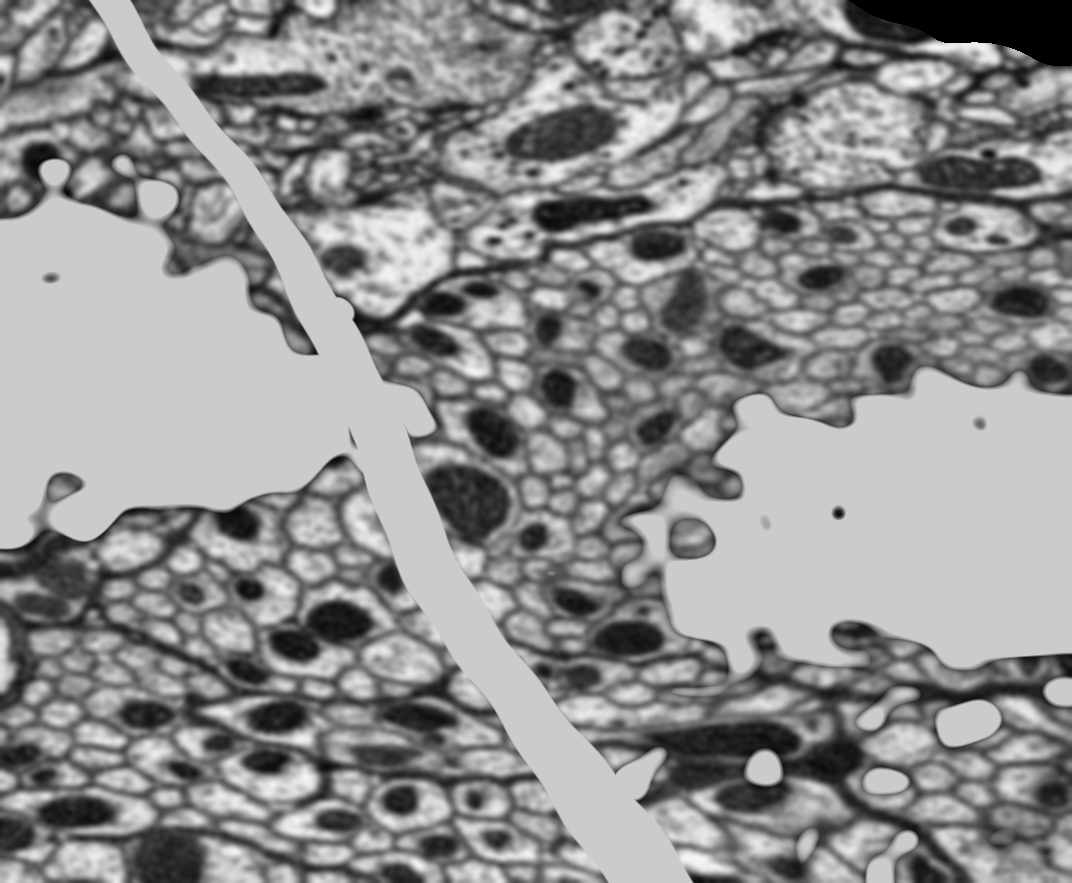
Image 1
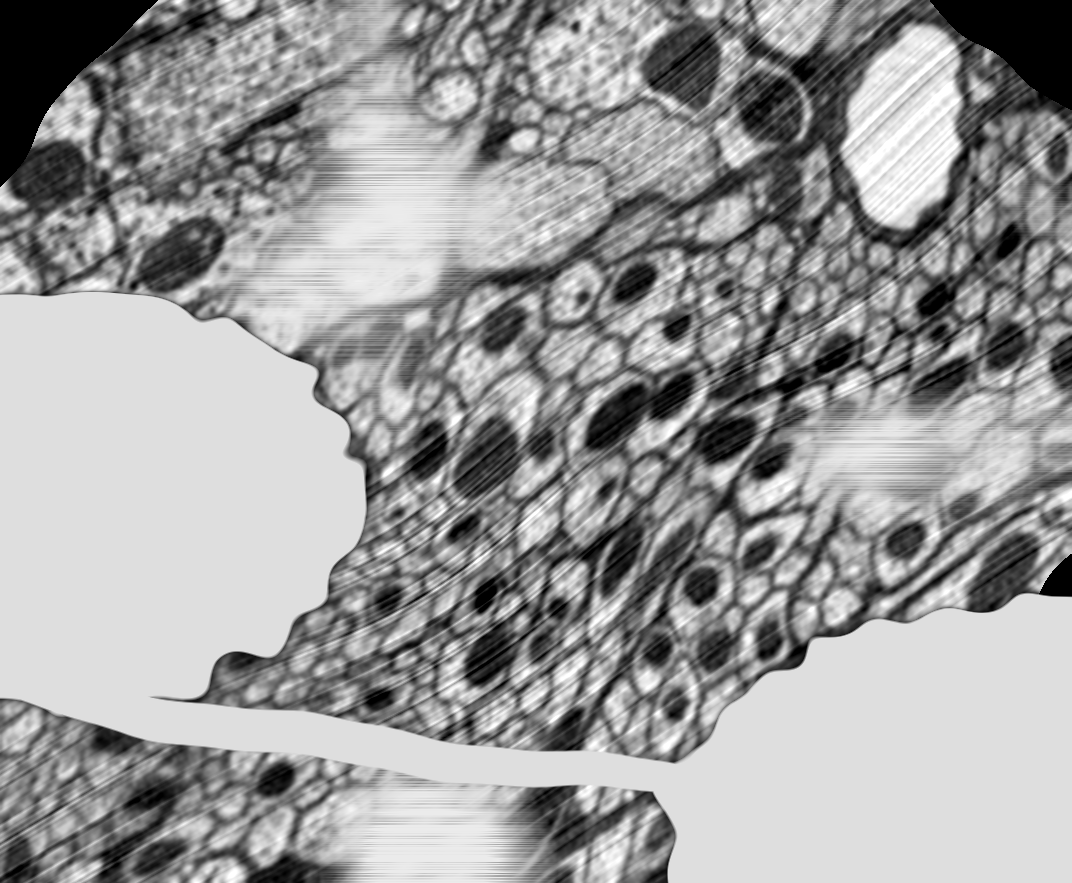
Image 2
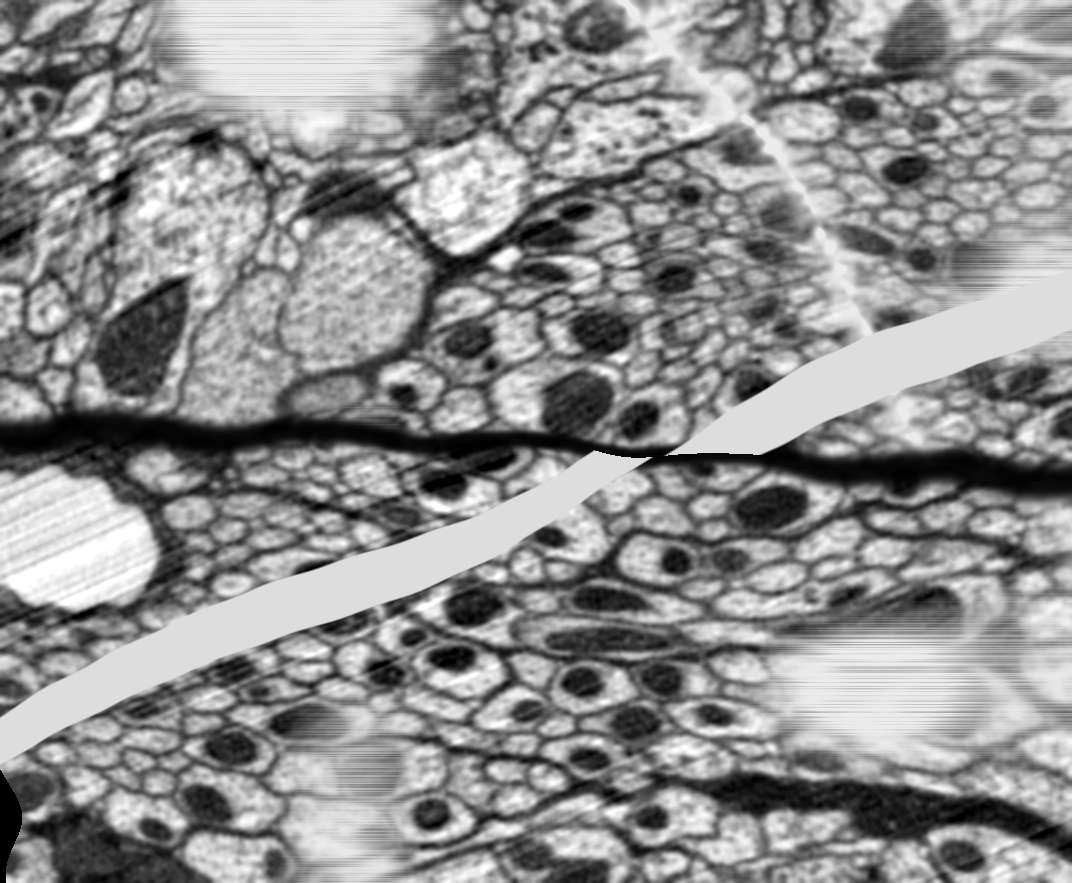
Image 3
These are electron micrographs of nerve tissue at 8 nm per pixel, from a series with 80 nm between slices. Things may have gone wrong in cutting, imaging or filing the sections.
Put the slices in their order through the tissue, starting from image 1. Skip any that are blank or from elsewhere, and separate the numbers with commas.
1, 2, 3

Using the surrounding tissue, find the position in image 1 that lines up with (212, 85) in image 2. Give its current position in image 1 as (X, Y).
(398, 57)

